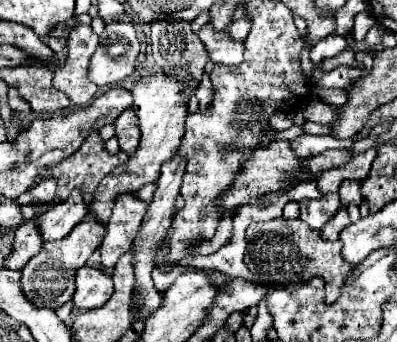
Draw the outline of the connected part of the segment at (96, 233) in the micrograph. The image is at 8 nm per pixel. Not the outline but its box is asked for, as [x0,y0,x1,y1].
[22,215,104,309]

